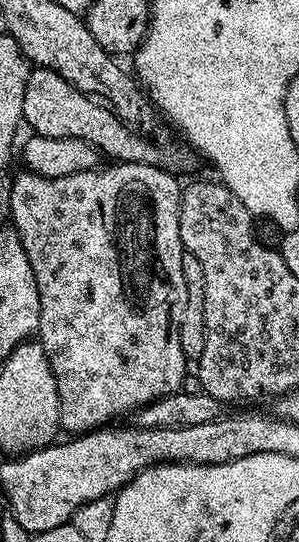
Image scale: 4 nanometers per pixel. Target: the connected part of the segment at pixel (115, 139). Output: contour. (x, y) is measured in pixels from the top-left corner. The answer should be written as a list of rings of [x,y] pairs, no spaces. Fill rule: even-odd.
[[[30,68],[27,87],[23,91],[23,107],[21,116],[26,126],[30,125],[32,132],[38,137],[70,137],[71,139],[83,139],[97,148],[98,154],[105,153],[114,162],[130,161],[131,163],[143,163],[144,165],[161,165],[164,162],[165,153],[157,145],[148,141],[148,136],[142,135],[136,128],[130,127],[117,118],[116,113],[108,105],[94,99],[87,93],[79,92],[74,85],[67,83],[55,71],[50,69]]]

